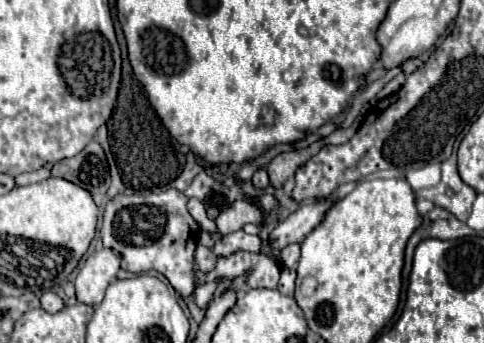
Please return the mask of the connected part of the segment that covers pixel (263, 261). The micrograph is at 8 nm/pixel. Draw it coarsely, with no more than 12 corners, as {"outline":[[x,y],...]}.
{"outline":[[237,250],[219,258],[203,282],[247,274],[251,288],[277,288],[281,262],[269,254]]}

